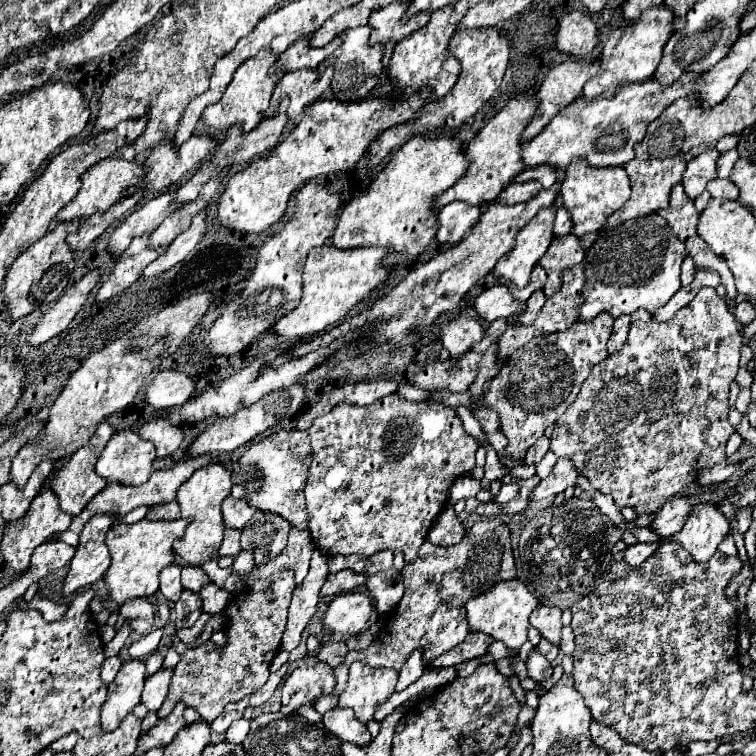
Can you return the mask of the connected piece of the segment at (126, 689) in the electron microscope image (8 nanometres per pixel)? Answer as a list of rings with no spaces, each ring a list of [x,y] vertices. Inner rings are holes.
[[[138,659],[126,661],[114,681],[108,685],[108,697],[102,705],[100,723],[106,733],[114,731],[122,719],[140,703],[140,691],[146,679],[146,665]]]

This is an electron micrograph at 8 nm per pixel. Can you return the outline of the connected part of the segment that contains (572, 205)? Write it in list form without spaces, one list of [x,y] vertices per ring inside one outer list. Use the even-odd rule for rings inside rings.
[[[572,161],[570,169],[564,173],[564,189],[562,201],[568,213],[572,215],[572,233],[576,237],[582,237],[586,233],[598,231],[604,227],[610,213],[620,209],[628,197],[630,197],[630,179],[624,171],[624,167],[604,167],[604,169],[592,169],[586,165],[586,161]]]

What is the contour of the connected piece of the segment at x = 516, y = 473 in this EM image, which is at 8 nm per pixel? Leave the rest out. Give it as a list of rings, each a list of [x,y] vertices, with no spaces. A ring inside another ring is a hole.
[[[526,465],[518,466],[510,471],[510,475],[513,478],[522,478],[523,480],[529,479],[536,475],[536,466],[535,465]]]

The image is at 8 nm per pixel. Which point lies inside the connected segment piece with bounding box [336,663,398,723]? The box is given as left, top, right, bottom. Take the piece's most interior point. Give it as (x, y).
(368, 687)

